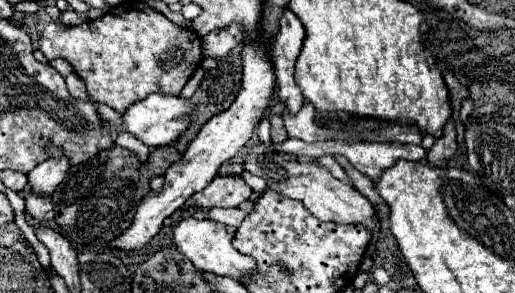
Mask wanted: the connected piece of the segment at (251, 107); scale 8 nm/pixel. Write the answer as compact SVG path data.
M245 44L245 48L243 48L243 84L241 84L241 90L239 90L235 102L231 104L229 110L213 116L199 130L195 140L185 150L183 158L167 168L163 188L157 192L151 190L141 200L129 232L125 232L117 240L113 240L111 246L121 248L121 250L143 248L159 232L159 228L167 216L171 216L177 208L181 208L191 194L203 190L217 176L217 170L221 168L221 164L231 160L239 152L239 148L249 142L249 138L255 132L255 124L261 120L263 112L267 110L267 104L273 94L273 86L275 86L273 84L273 66L269 64L265 48L257 46L257 44Z

